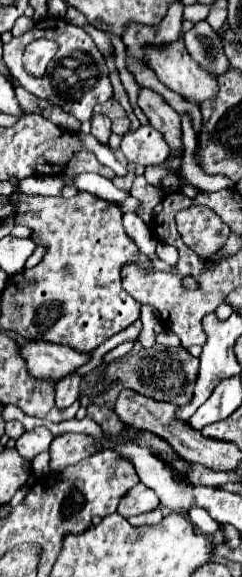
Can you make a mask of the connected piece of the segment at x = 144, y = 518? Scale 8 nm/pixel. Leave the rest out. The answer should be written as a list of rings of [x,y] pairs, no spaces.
[[[158,509],[150,511],[150,513],[136,515],[136,517],[130,517],[130,525],[134,525],[134,527],[138,527],[138,525],[156,525],[158,521],[162,521],[162,513]]]

